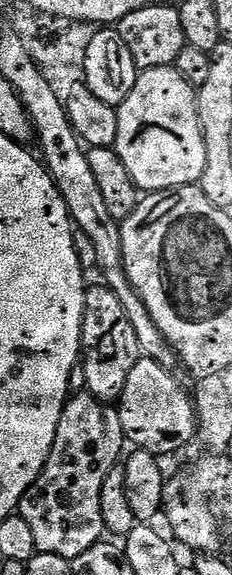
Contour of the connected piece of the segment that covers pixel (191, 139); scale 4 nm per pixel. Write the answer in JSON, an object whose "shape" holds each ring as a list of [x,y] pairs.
{"shape":[[[176,66],[156,67],[138,74],[135,89],[117,108],[119,117],[119,137],[115,148],[117,156],[127,165],[131,181],[135,181],[138,191],[173,191],[177,187],[200,184],[203,169],[207,165],[207,149],[203,145],[203,133],[197,112],[197,92],[190,83],[183,81]]]}

